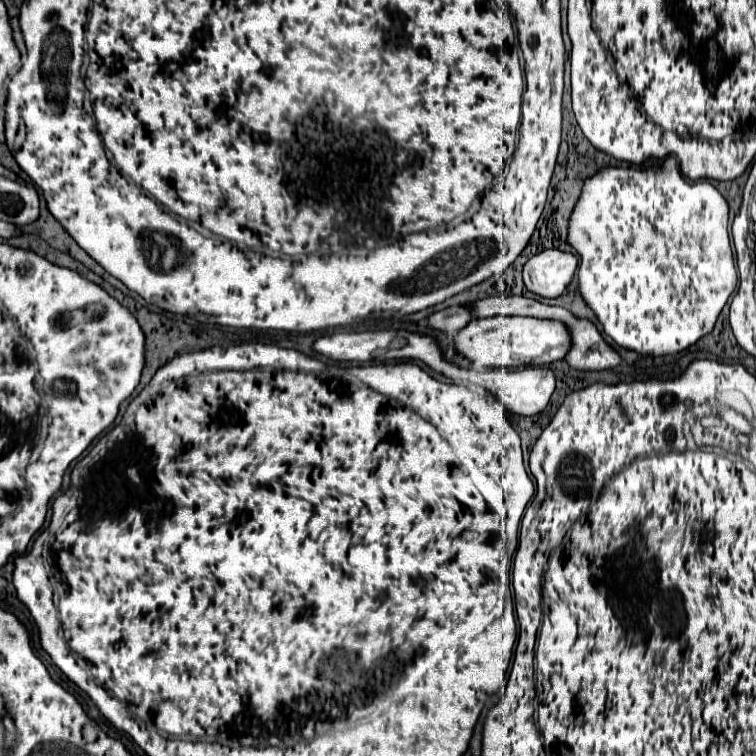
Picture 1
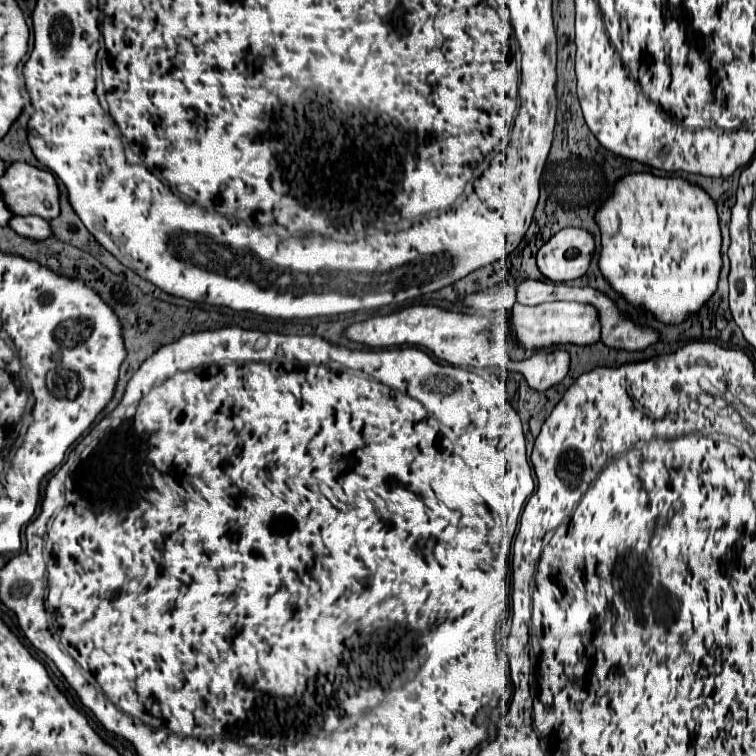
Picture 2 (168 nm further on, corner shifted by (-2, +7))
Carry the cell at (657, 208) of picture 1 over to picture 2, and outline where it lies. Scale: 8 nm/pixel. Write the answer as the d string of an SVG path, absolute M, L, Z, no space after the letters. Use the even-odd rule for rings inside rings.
M628 173L620 177L614 187L612 195L596 209L594 221L600 229L600 255L598 255L598 269L602 277L608 281L608 285L626 299L626 303L634 309L642 309L644 313L652 313L660 323L664 325L680 325L684 323L690 315L698 313L718 291L718 281L720 281L720 271L722 271L722 231L720 231L720 217L716 211L716 201L700 187L690 183L684 177L656 177L652 173Z

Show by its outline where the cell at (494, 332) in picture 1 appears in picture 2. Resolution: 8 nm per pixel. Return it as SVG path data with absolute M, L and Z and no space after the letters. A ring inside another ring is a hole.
M574 301L542 303L536 307L524 307L516 303L512 307L510 327L516 343L528 351L546 349L552 345L592 345L600 339L600 323L596 309L592 305L580 305Z

